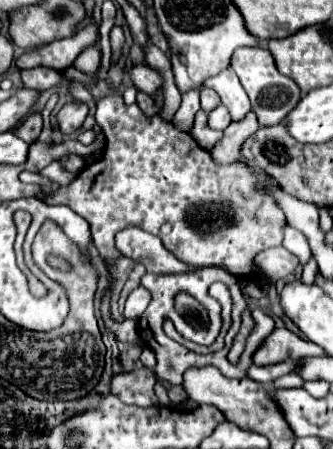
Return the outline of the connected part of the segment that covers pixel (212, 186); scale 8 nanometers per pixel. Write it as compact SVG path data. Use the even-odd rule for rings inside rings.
M73 83L70 93L76 101L81 102L81 98L84 98L84 101L96 102L94 118L106 136L106 148L100 160L88 164L68 186L60 186L56 192L50 192L46 200L50 206L64 204L72 208L90 224L92 242L98 248L108 270L112 268L114 260L120 258L114 236L126 226L138 226L160 236L164 248L186 264L224 264L236 276L248 276L250 272L254 272L252 260L258 252L282 244L286 216L274 196L270 196L266 190L256 188L256 184L264 184L266 188L276 186L276 180L272 176L268 176L260 168L250 168L244 162L216 164L210 152L200 148L188 132L178 130L172 122L166 122L160 116L146 116L138 104L126 106L120 92L106 98L95 98L83 88L85 87L81 83Z

